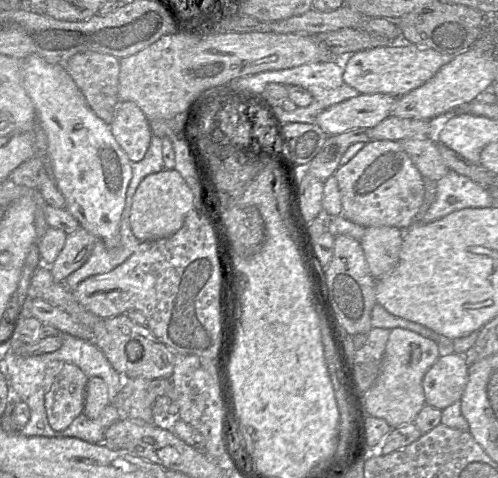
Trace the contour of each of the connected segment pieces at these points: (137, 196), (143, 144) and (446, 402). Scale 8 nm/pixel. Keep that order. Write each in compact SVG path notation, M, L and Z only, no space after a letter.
M164 169L150 174L140 182L132 198L129 217L131 231L141 242L169 237L183 226L193 208L193 193L178 171Z
M119 102L109 126L131 163L144 158L153 134L148 119L136 103Z
M463 355L440 356L422 380L425 404L443 410L459 402L468 381L468 367Z

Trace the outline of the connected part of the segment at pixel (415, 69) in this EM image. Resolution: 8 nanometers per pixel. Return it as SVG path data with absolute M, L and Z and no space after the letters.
M400 41L398 46L381 46L357 51L343 59L343 80L360 94L387 94L400 97L430 80L453 59L428 47Z

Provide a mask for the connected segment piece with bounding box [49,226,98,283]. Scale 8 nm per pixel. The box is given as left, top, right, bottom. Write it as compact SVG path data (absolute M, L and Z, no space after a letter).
M81 226L67 234L62 251L50 267L56 282L64 283L65 279L79 269L89 258L97 237Z

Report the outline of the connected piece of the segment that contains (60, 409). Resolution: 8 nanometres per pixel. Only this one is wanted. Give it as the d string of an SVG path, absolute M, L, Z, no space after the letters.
M63 365L44 397L48 421L53 430L65 430L84 412L88 379L76 365Z

